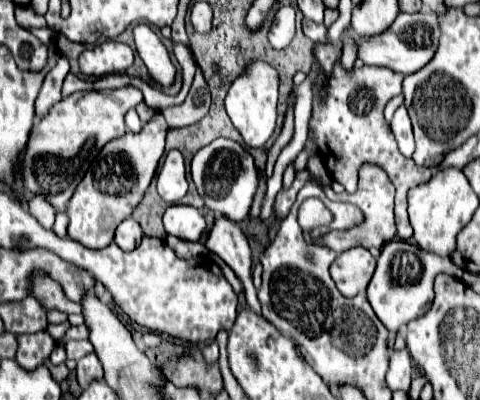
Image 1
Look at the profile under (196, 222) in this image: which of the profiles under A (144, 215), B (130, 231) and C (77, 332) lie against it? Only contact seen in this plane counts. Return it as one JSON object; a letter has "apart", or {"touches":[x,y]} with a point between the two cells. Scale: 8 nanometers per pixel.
{"A":{"touches":[162,220]},"B":"apart","C":"apart"}

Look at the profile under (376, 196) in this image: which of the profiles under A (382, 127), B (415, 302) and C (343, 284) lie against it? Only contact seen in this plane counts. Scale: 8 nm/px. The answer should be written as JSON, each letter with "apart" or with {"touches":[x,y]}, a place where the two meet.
{"A":{"touches":[377,165]},"B":{"touches":[389,242]},"C":{"touches":[354,247]}}

